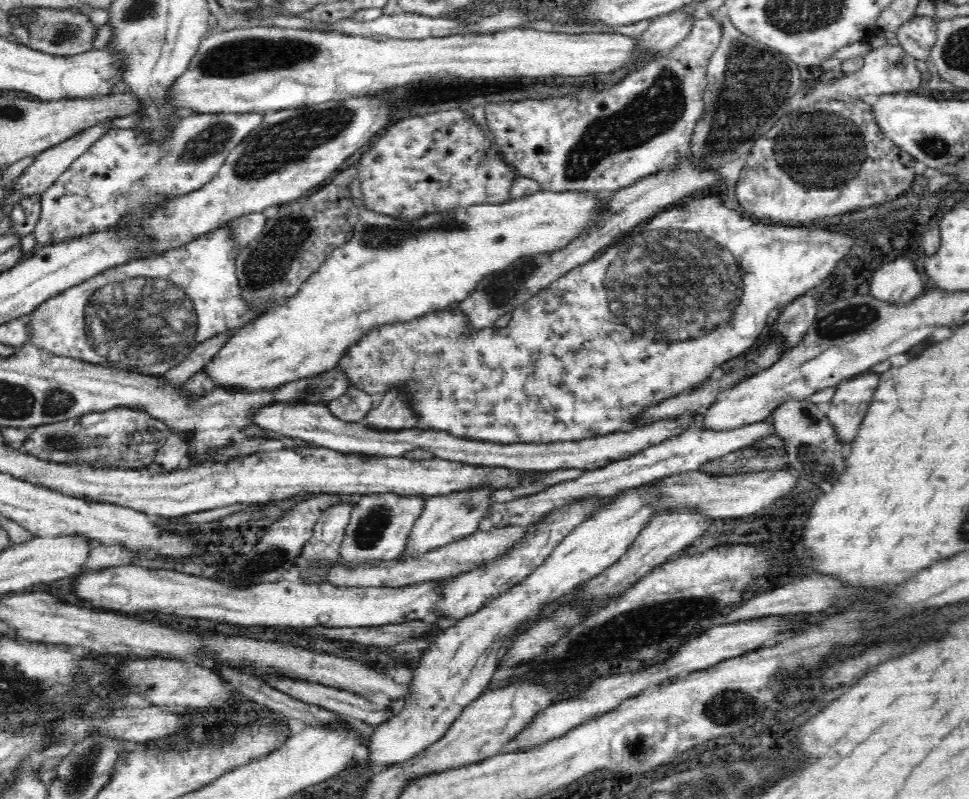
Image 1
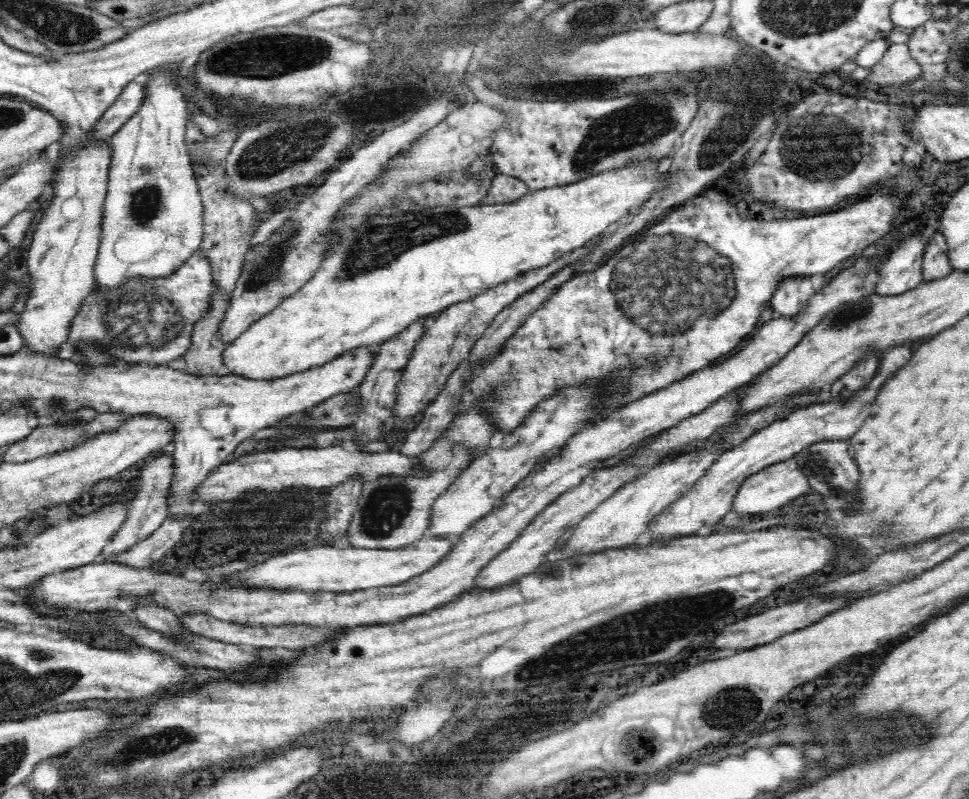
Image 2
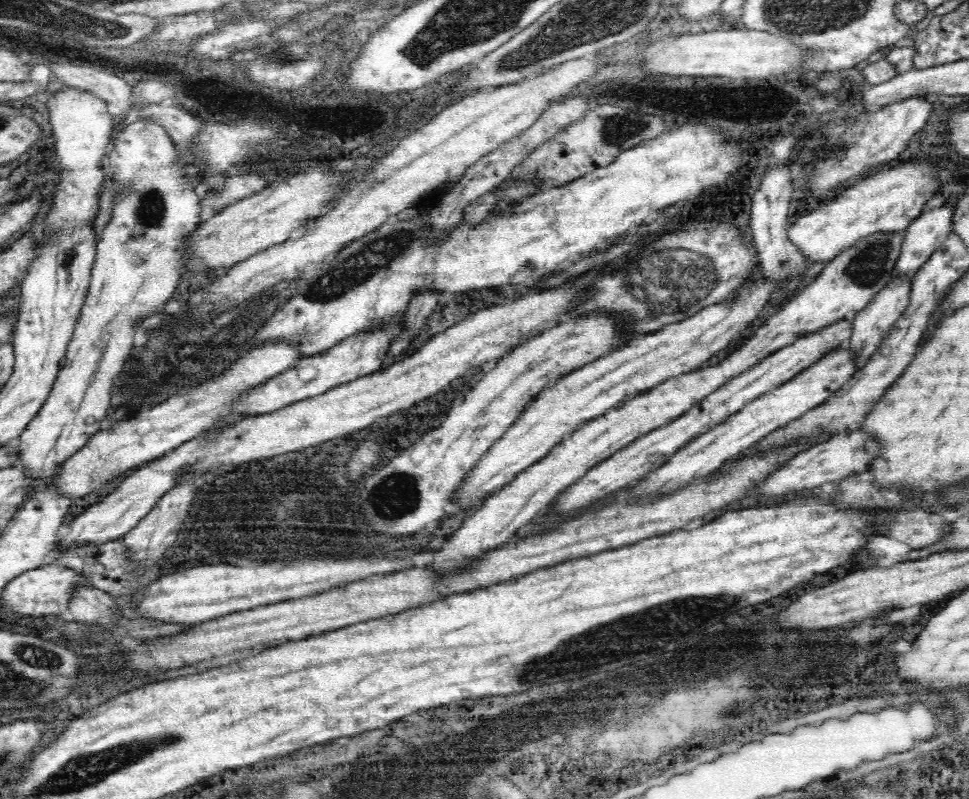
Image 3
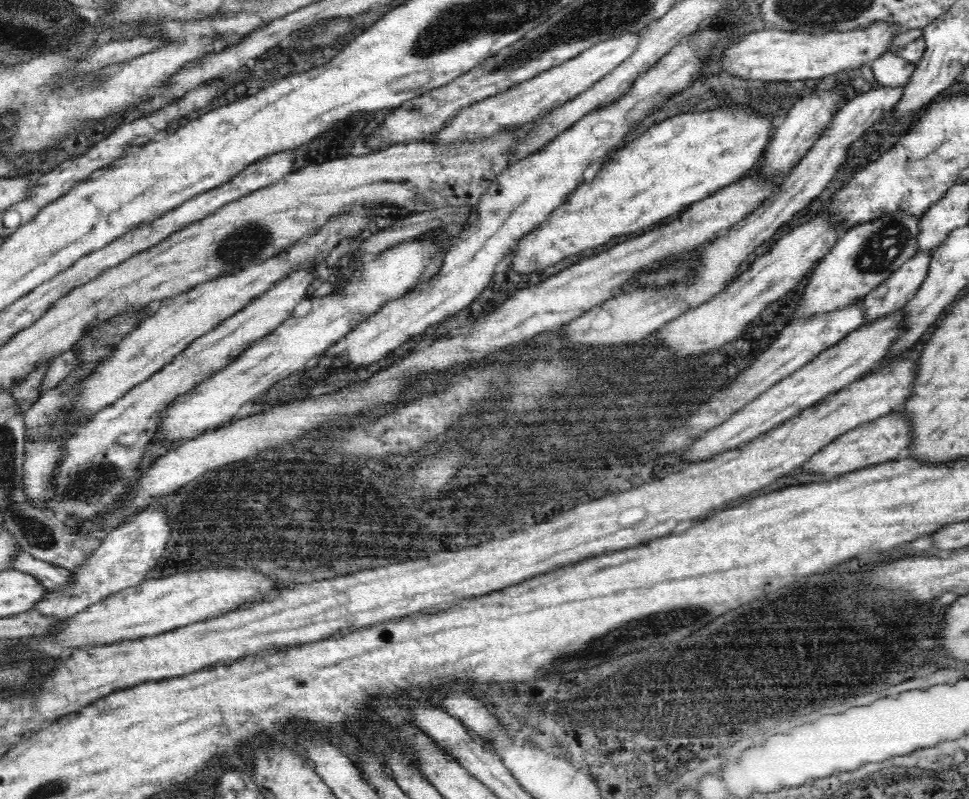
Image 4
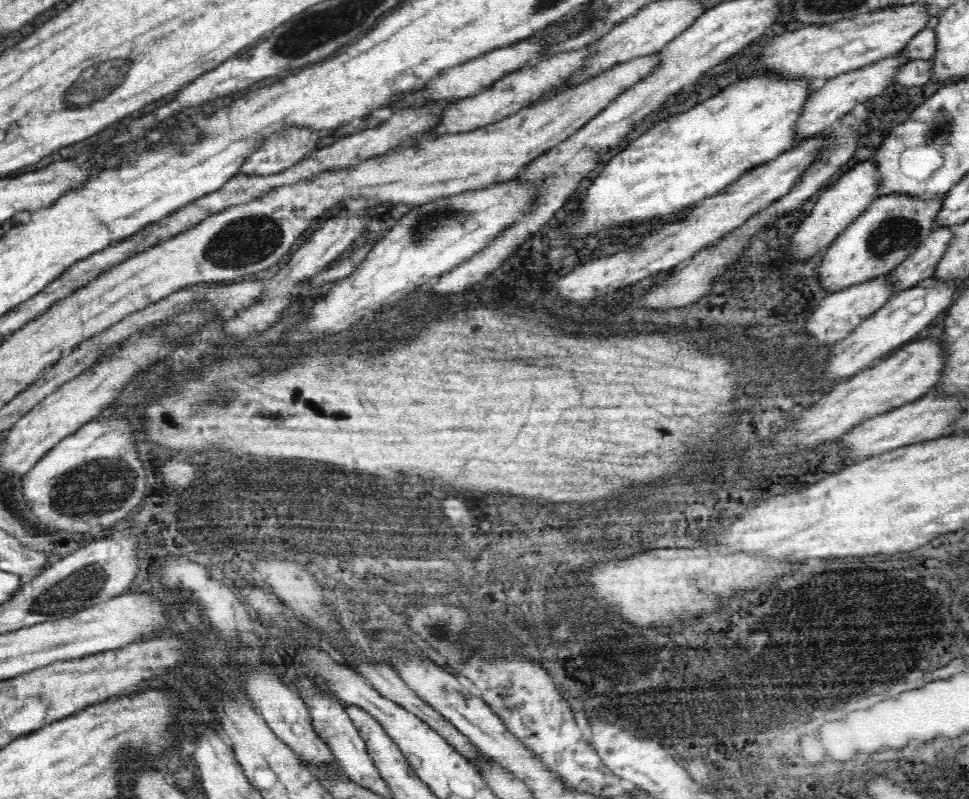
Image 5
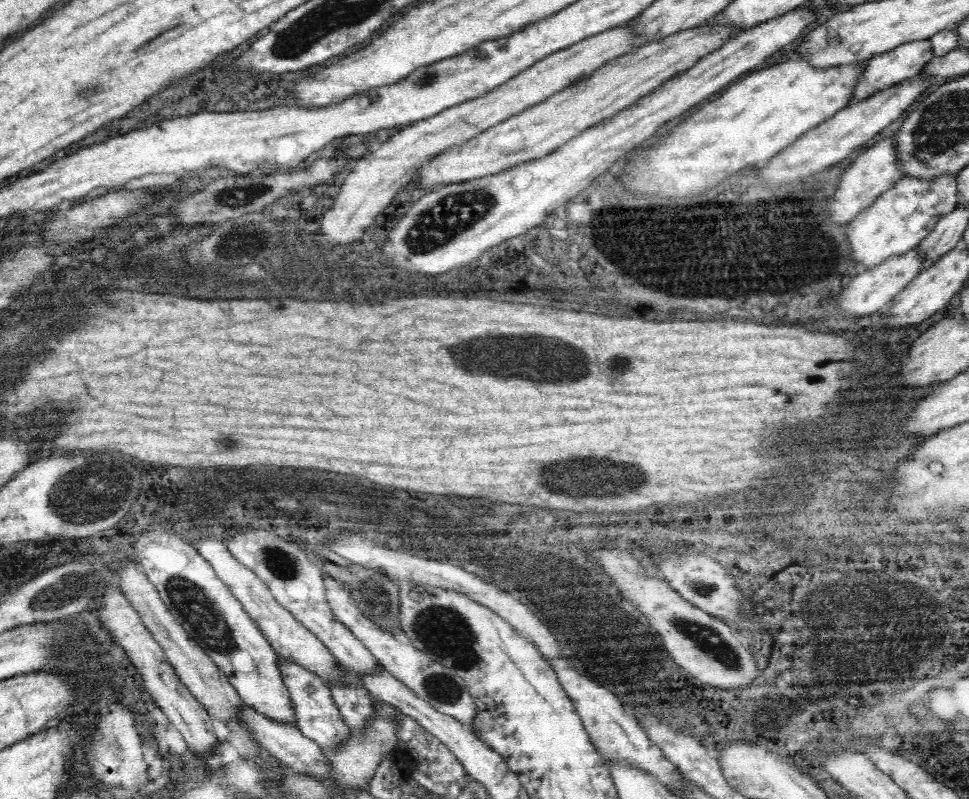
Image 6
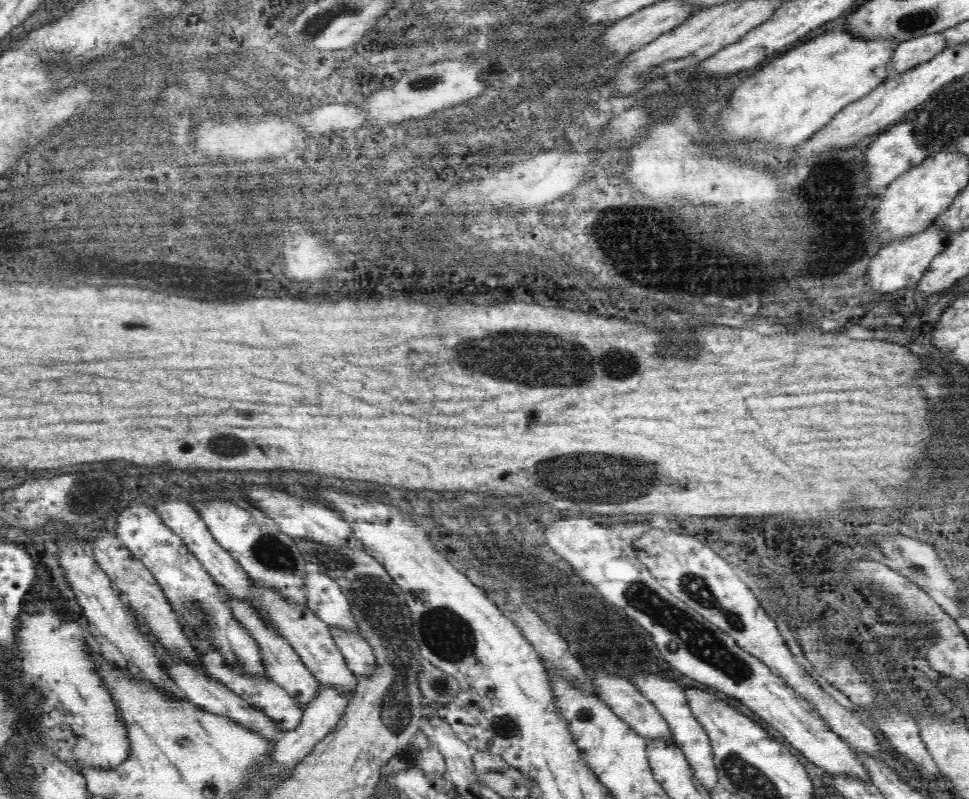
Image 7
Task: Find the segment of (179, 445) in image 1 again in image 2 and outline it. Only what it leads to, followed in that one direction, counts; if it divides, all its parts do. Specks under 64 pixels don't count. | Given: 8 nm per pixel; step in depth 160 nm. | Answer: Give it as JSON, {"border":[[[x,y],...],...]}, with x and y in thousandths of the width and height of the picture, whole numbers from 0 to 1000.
{"border":[[[165,571],[147,587],[147,594],[143,603],[143,613],[139,618],[139,623],[133,631],[134,641],[132,648],[128,653],[128,658],[114,672],[110,682],[104,688],[104,692],[98,698],[97,703],[105,705],[105,701],[111,698],[111,693],[124,693],[130,691],[132,686],[136,686],[140,678],[149,676],[152,671],[159,667],[169,655],[174,646],[171,623],[175,611],[175,601],[180,596],[180,579],[176,571]]]}

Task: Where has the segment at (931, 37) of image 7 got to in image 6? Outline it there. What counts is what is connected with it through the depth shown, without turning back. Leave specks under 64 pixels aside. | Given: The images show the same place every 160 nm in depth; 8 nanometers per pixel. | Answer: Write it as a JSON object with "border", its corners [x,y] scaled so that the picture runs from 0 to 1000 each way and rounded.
{"border":[[[960,49],[935,54],[900,71],[895,78],[893,91],[882,110],[877,130],[951,91],[964,71]]]}

